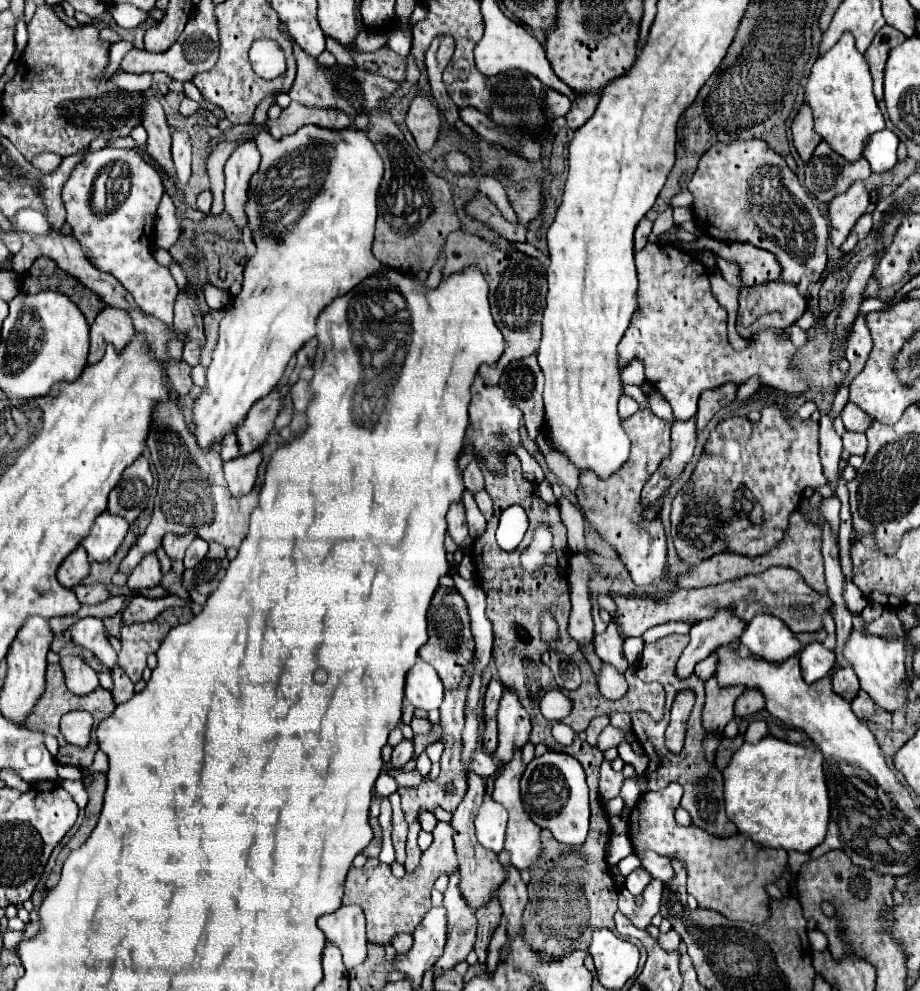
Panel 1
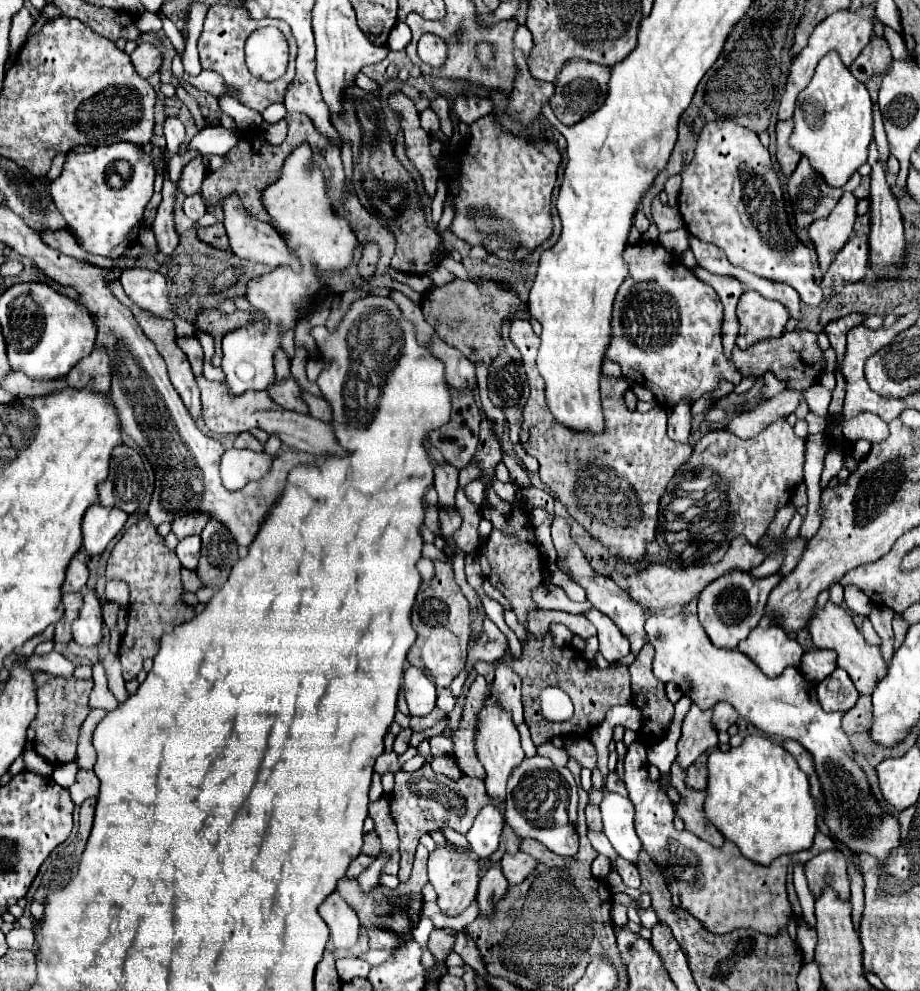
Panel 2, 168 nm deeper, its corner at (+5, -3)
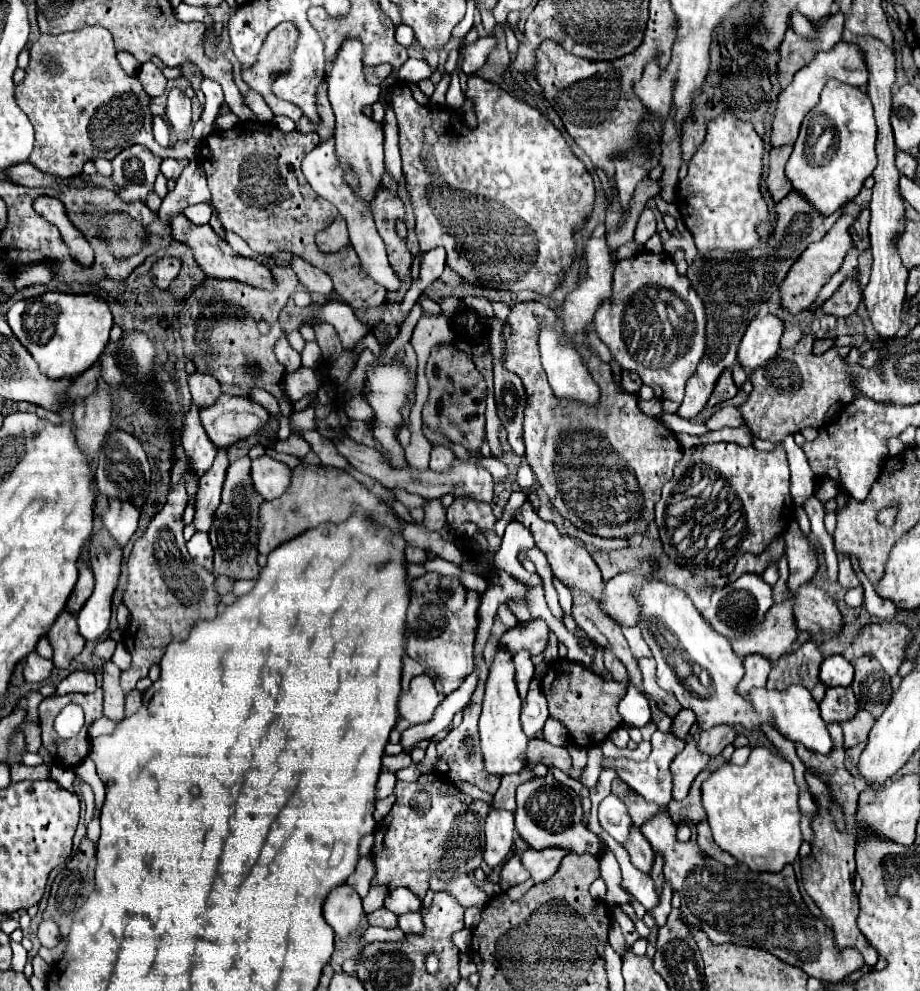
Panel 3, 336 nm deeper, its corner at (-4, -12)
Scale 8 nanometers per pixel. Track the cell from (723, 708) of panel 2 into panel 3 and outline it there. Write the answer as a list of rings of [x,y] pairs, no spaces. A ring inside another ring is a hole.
[[[719,724],[711,730],[703,730],[701,738],[699,738],[699,750],[709,756],[717,756],[727,744],[733,744],[735,736],[737,736],[737,732],[729,724]]]

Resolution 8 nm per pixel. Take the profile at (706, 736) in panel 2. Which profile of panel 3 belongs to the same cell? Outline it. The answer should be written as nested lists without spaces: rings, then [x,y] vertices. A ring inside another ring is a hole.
[[[697,728],[693,732],[691,742],[685,744],[685,748],[675,756],[675,760],[671,762],[671,774],[673,774],[673,798],[675,800],[683,800],[689,792],[689,786],[693,784],[695,776],[707,768],[709,764],[709,756],[705,752],[699,752],[697,748],[697,738],[699,738],[701,730]]]

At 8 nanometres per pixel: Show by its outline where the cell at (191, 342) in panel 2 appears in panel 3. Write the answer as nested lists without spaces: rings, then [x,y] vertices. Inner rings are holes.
[[[195,372],[195,374],[189,374],[189,390],[191,390],[193,402],[199,408],[205,408],[205,406],[213,404],[213,400],[219,396],[221,386],[211,374]]]

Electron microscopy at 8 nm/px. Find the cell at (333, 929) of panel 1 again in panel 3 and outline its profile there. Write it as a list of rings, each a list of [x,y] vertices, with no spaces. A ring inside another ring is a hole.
[[[347,884],[337,886],[325,900],[323,916],[327,924],[335,930],[339,940],[351,940],[361,930],[363,920],[363,906],[361,896]]]

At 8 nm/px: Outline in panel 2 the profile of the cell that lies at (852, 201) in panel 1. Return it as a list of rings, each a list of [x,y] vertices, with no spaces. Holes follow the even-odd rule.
[[[846,193],[826,219],[816,219],[808,227],[808,237],[814,243],[822,271],[830,267],[834,255],[850,239],[854,221],[856,221],[856,197],[852,193]]]

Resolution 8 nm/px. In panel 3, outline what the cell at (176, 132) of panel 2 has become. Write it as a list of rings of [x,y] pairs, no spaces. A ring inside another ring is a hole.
[[[169,90],[167,94],[167,118],[173,130],[191,128],[191,100],[181,90]]]

